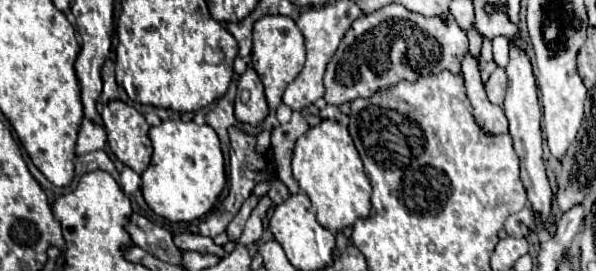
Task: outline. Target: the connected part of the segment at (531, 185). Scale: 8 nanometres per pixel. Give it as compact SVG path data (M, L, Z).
M506 37L510 47L510 61L506 65L508 75L508 95L504 99L504 113L510 121L510 135L516 145L516 153L520 157L520 175L522 183L528 195L528 201L532 209L536 209L542 215L542 221L548 223L548 231L554 233L556 227L550 225L550 213L552 213L552 189L546 177L544 161L542 161L542 139L540 139L540 103L538 103L538 89L532 75L530 57L524 53L524 49L518 47L516 37Z

